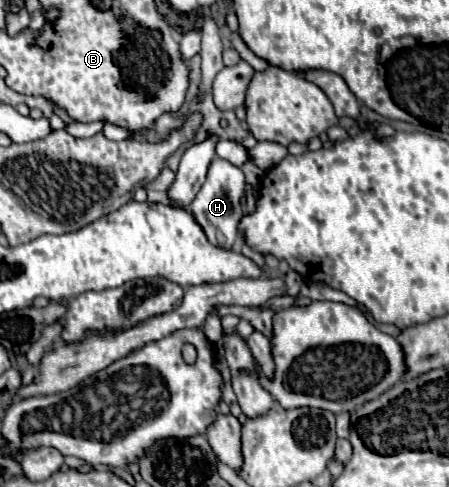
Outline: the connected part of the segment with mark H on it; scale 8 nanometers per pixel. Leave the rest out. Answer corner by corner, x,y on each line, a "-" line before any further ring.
218,156
210,162
206,182
202,184
200,192
196,194
190,212
196,218
196,222
202,226
206,238
214,246
220,246
226,250
230,250
234,246
234,240
238,238
238,222
242,218
240,198
244,194
244,186
246,186
246,180
244,180
244,174
238,166
234,166
228,160
222,160

